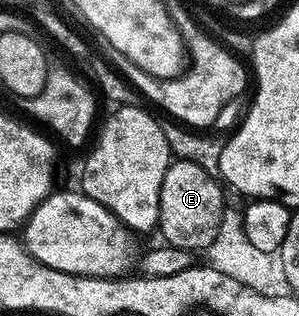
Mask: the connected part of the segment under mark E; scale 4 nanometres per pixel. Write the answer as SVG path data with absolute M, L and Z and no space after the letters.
M173 160L162 180L160 193L158 234L164 237L161 239L179 250L209 250L219 232L219 224L226 207L223 189L225 187L218 181L217 175L206 172L206 168L198 168L198 164L190 160Z

